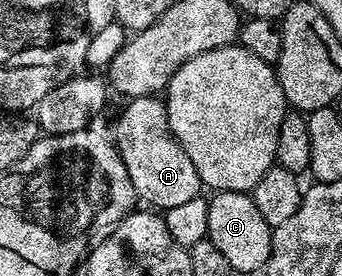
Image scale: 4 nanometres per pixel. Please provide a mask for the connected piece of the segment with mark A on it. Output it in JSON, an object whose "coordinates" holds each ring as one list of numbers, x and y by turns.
{"coordinates":[[153,95,132,96,124,104,127,105,115,124,113,143,121,154,121,162,125,162,125,170,129,170,129,182,133,182,136,197,152,209,166,210,200,196,204,185,169,126,166,103]]}

